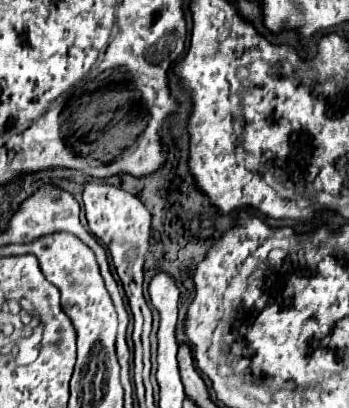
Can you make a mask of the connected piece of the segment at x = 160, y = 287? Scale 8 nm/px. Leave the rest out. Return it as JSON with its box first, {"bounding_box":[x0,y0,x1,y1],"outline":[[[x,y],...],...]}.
{"bounding_box":[149,273,179,325],"outline":[[[155,273],[155,277],[149,283],[149,295],[159,311],[161,325],[177,325],[179,291],[173,283],[173,277],[167,273]]]}

